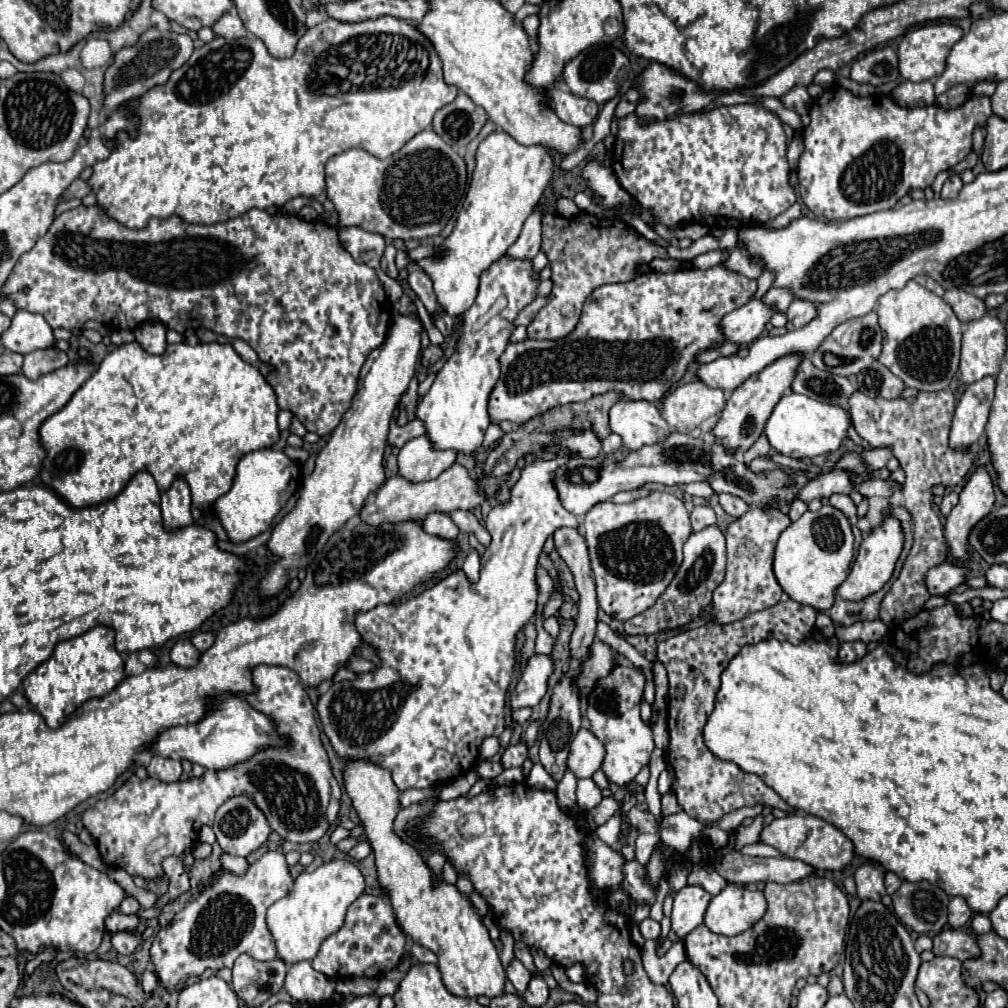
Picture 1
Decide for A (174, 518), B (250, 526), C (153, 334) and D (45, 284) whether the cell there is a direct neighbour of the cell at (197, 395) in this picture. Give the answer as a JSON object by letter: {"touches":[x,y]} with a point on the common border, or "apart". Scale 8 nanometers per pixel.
{"A":{"touches":[187,485]},"B":{"touches":[235,472]},"C":{"touches":[148,351]},"D":{"touches":[274,390]}}

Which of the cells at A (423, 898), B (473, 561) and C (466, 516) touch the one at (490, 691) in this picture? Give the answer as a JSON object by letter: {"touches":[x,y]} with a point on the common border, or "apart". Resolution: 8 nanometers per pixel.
{"A":{"touches":[379,765]},"B":{"touches":[479,573]},"C":{"touches":[488,532]}}

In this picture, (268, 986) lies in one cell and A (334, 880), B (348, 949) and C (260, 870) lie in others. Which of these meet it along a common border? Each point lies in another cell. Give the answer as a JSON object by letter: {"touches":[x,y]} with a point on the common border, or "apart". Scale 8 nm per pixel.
{"A":{"touches":[282,959]},"B":"apart","C":{"touches":[251,957]}}

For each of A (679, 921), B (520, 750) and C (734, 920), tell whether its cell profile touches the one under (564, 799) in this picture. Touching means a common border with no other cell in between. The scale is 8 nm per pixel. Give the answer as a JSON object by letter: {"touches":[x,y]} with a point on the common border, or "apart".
{"A":"apart","B":"apart","C":"apart"}

